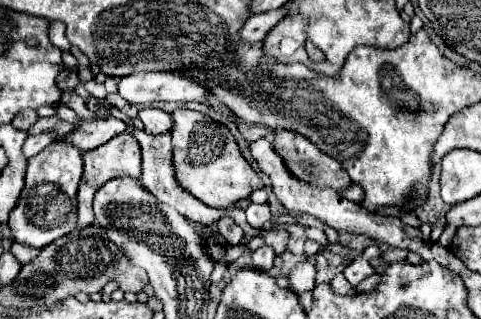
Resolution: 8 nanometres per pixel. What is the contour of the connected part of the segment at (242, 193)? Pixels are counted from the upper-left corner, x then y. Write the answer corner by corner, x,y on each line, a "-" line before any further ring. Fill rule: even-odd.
175,110
173,114
173,168
177,184
187,190
191,196
201,200
211,208
231,208
235,202
249,198
253,190
263,188
263,180
241,156
237,142
227,126
215,122
213,118
193,112
193,110

